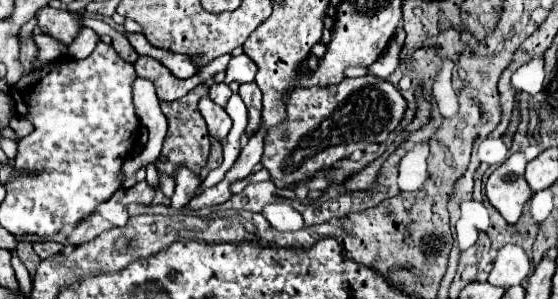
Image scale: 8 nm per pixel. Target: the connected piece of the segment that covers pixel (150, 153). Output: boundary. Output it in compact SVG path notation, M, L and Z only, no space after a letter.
M139 76L135 78L133 104L135 104L135 112L137 112L141 124L149 130L149 142L141 150L141 154L133 154L127 158L127 164L123 164L123 180L127 180L139 168L153 164L159 158L159 152L161 152L161 146L165 140L165 132L167 132L167 118L163 116L163 112L159 108L159 98L149 80L139 78Z

